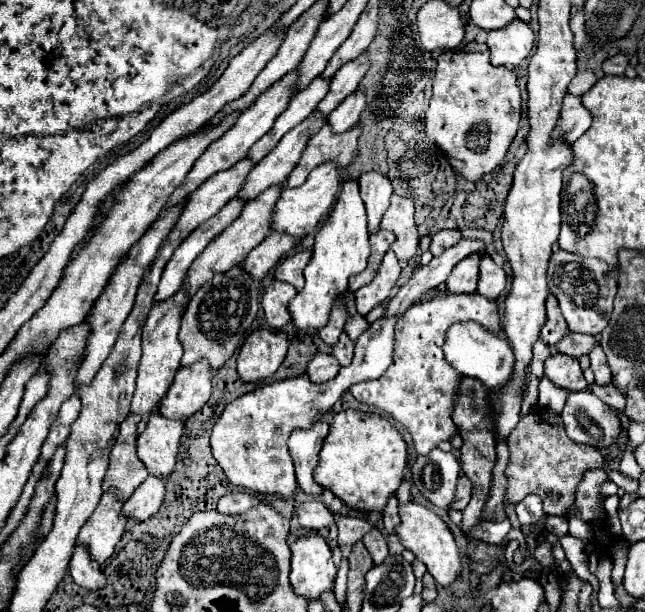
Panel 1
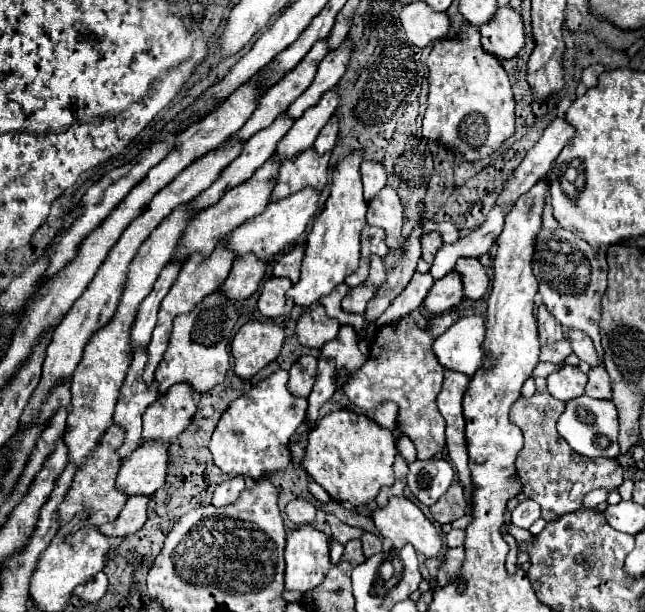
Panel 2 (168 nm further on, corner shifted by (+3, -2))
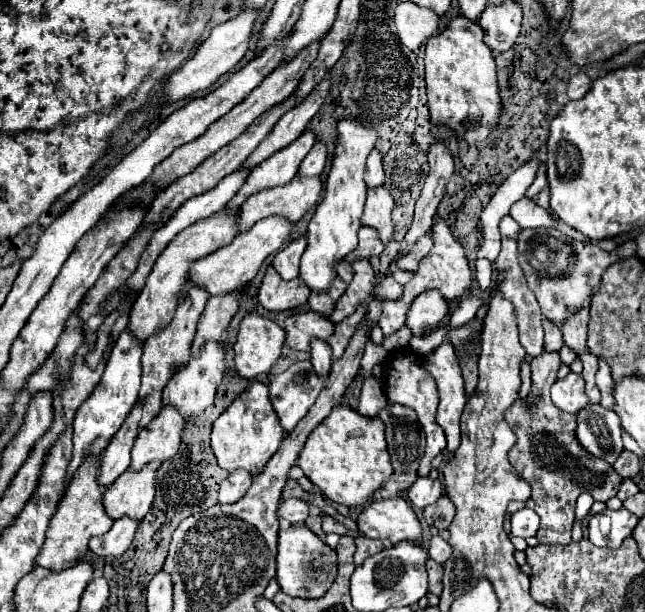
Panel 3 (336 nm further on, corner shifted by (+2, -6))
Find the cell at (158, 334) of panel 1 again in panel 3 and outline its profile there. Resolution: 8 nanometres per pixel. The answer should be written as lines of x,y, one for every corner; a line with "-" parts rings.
136,404
118,434
110,440
110,446
106,448
102,462
100,462
100,472
98,472
98,486
108,488
122,472
128,470
130,466
130,450
138,434
138,422
140,422
142,410

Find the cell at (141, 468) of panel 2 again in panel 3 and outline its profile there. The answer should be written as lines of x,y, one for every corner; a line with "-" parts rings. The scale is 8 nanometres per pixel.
144,466
144,470
140,472
126,470
104,492
106,514
112,520
118,520
122,516
134,518
136,522
144,520
154,500
154,482
156,472
152,466

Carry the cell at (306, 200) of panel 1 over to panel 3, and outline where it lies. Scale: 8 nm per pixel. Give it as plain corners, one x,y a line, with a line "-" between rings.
270,216
270,218
258,220
248,232
238,234
230,244
218,248
214,254
208,254
206,258
192,262
190,270
188,270
188,280
186,280
180,296
186,298
188,290
192,286
204,288
210,296
224,296
224,294
230,294
234,290
240,290
258,274
260,266
264,264
264,260
268,256
274,256
282,250
282,242
290,236
290,232
292,232
292,224
290,222
286,224
284,218

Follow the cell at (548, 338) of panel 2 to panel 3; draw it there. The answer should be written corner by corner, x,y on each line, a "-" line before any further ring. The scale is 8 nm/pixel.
544,320
544,350
546,352
558,352
564,346
562,332
556,328
550,320

